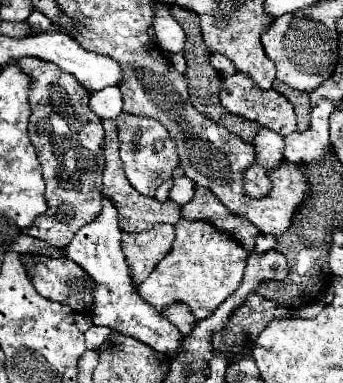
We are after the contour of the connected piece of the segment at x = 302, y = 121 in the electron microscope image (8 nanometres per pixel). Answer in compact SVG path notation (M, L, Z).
M275 81L273 83L273 89L283 93L295 107L295 113L297 113L297 127L299 129L307 129L307 123L309 123L309 113L311 113L311 105L309 105L309 93L301 93L301 91L295 91L291 87L287 87L285 83L279 83Z

